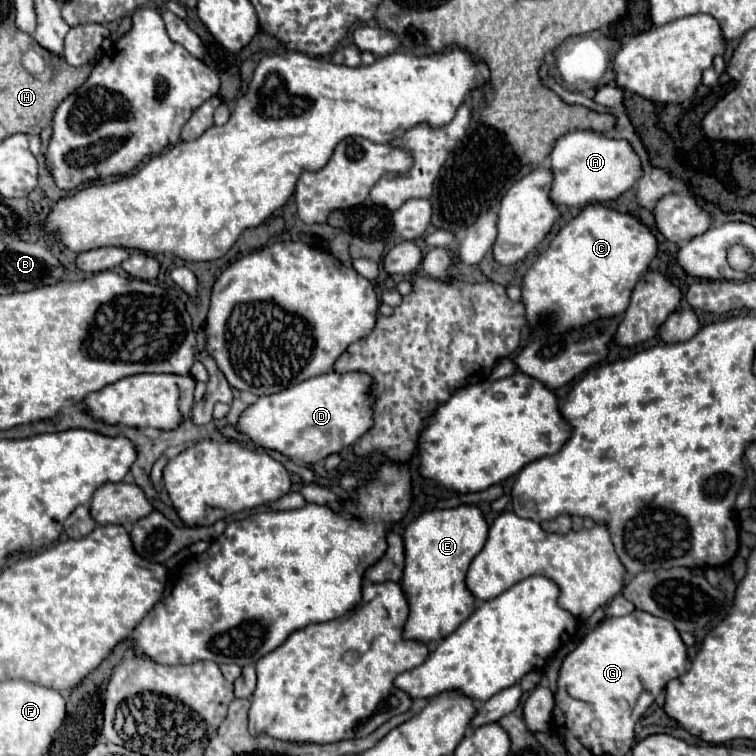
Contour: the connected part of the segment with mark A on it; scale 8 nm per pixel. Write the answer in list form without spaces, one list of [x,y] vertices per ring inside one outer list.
[[[577,130],[557,140],[551,152],[551,170],[555,176],[551,200],[557,206],[585,206],[615,200],[633,188],[633,184],[641,178],[641,158],[627,140],[609,138],[595,130]]]

